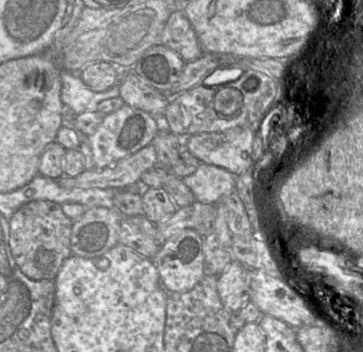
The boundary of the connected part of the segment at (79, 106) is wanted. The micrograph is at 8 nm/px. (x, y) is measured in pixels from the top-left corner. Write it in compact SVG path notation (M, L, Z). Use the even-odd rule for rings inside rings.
M62 69L60 76L61 101L64 106L71 109L74 115L97 111L98 104L101 101L120 96L120 81L108 91L95 92L85 85L79 73Z

